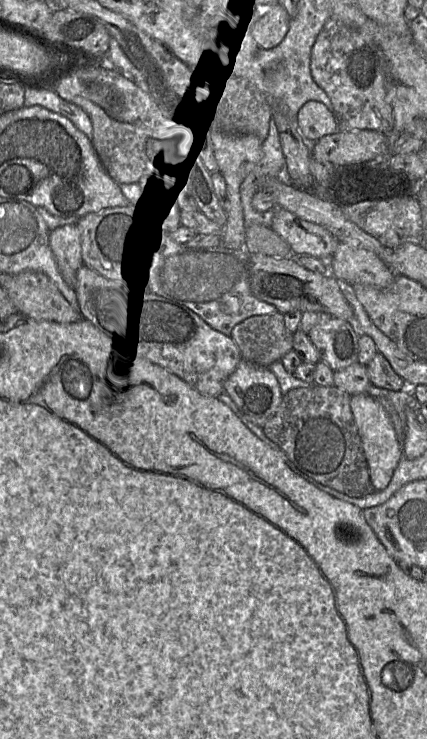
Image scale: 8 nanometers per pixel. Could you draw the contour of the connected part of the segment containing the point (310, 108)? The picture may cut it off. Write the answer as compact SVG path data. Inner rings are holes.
M308 101L297 114L298 127L308 142L338 131L338 121L332 109L318 101Z

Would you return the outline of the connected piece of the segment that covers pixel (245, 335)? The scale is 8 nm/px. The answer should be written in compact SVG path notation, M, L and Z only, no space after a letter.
M284 314L251 316L237 324L231 333L242 358L269 367L293 349L293 333L285 326Z

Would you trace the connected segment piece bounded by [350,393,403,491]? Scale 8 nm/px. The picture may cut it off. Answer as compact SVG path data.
M366 393L351 395L350 406L362 440L372 485L375 491L383 490L390 483L394 471L403 457L403 450L393 423L381 404Z

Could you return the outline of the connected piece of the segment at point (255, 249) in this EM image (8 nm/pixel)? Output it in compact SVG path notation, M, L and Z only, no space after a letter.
M251 225L248 227L245 249L250 254L293 258L290 246L270 226Z

